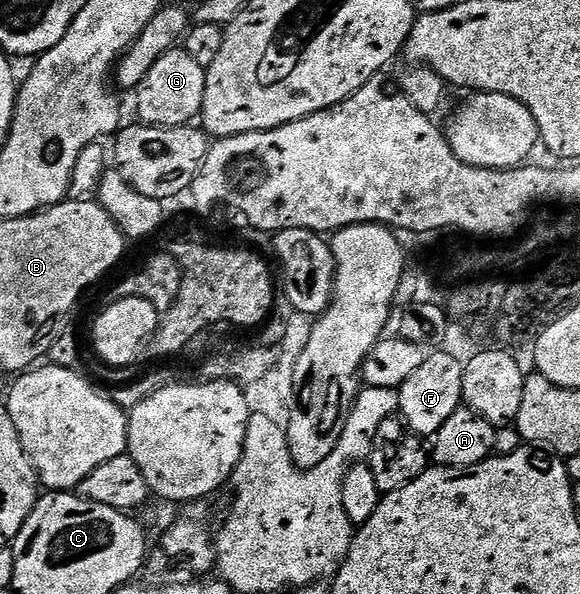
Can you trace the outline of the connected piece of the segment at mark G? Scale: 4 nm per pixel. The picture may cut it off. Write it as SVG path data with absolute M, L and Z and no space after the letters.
M183 49L162 53L162 57L154 61L154 69L146 73L134 91L139 122L149 127L183 127L191 124L199 116L204 104L207 76L206 68L198 65L198 61L194 61L194 57L190 57L190 53Z

